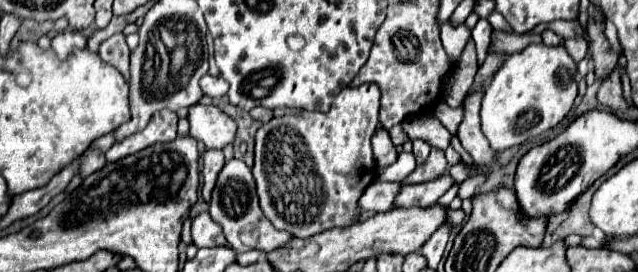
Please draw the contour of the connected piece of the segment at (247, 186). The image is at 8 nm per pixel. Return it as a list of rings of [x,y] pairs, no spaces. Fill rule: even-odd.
[[[238,158],[228,160],[224,164],[224,168],[220,170],[220,176],[212,190],[212,200],[210,200],[208,212],[210,212],[212,220],[216,220],[222,226],[228,244],[236,252],[248,252],[252,248],[272,252],[272,250],[288,244],[288,240],[294,238],[294,236],[288,236],[288,232],[276,232],[276,228],[272,228],[272,222],[260,212],[252,170],[246,166],[244,160],[238,160]]]

